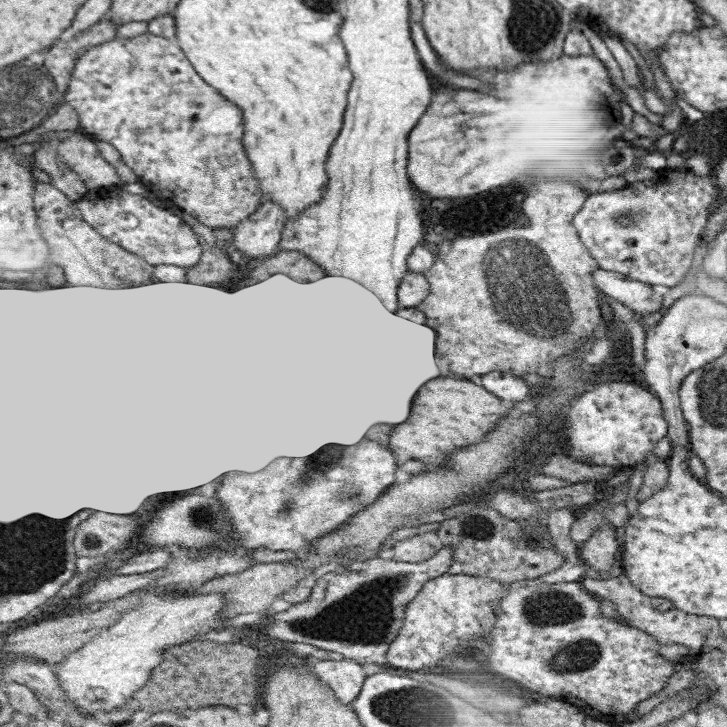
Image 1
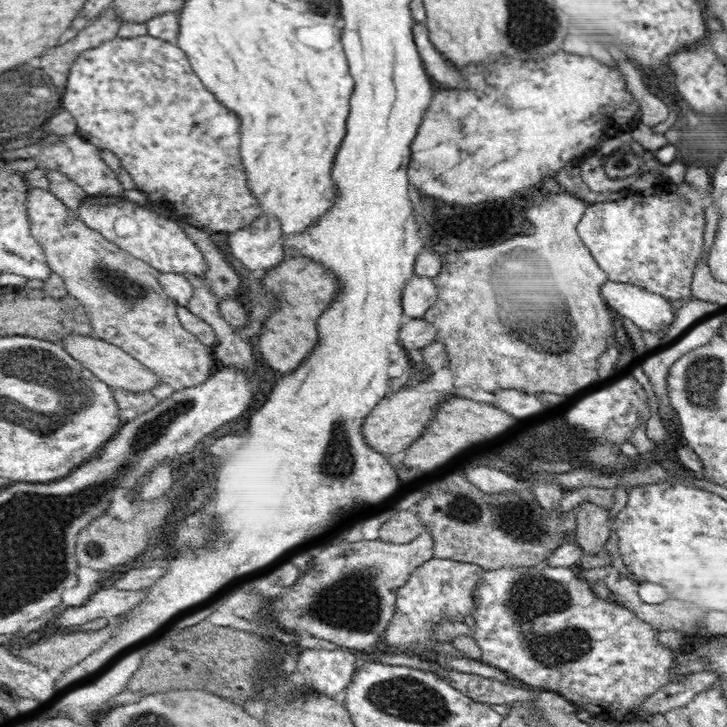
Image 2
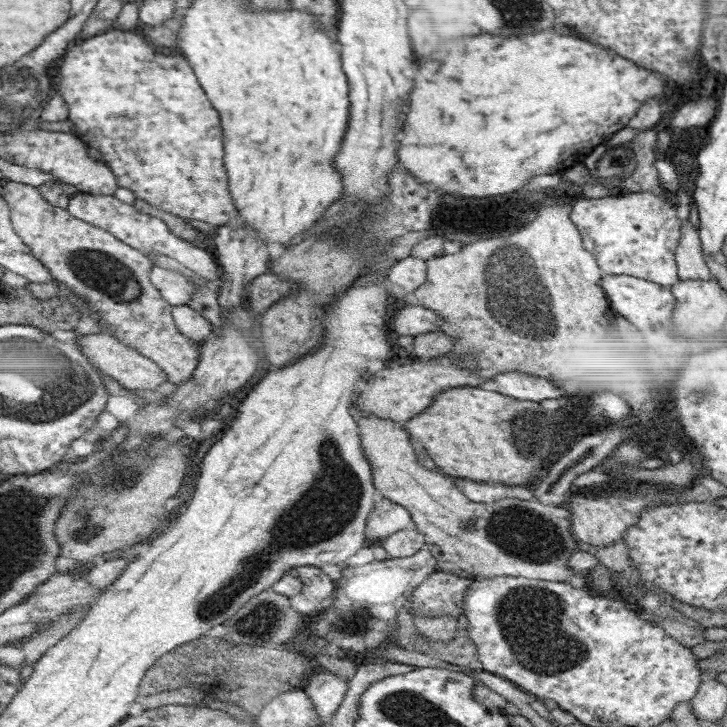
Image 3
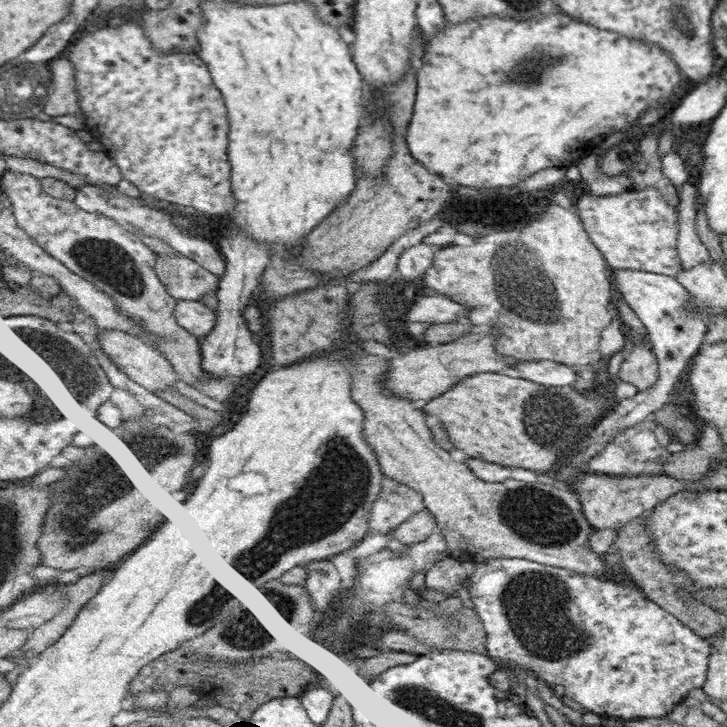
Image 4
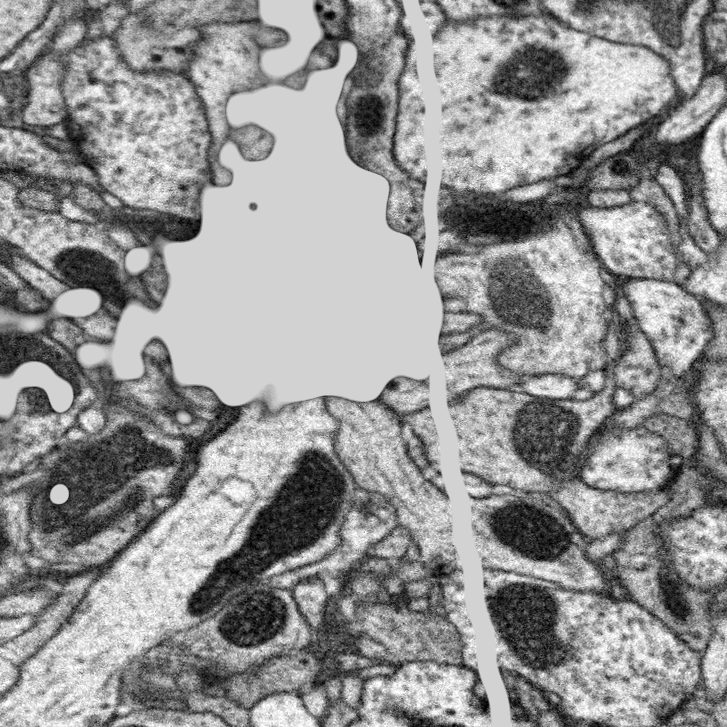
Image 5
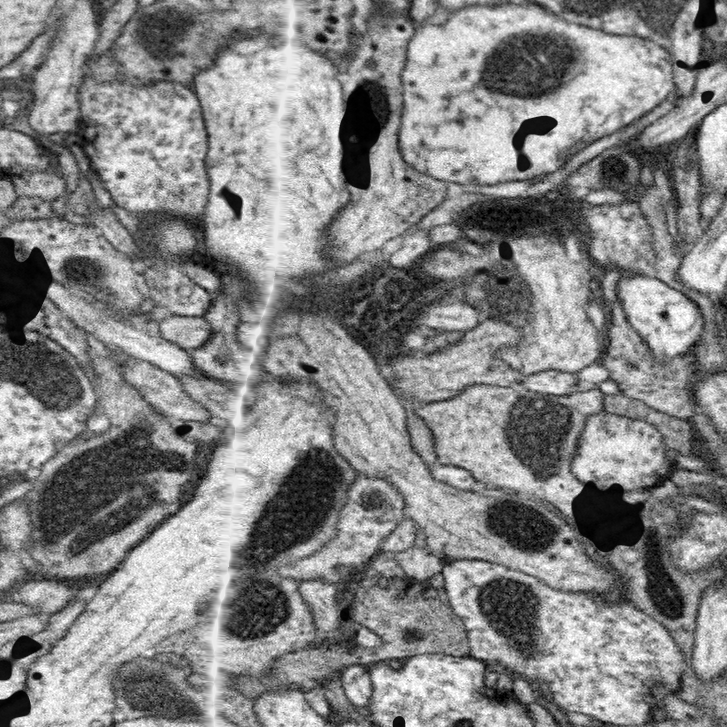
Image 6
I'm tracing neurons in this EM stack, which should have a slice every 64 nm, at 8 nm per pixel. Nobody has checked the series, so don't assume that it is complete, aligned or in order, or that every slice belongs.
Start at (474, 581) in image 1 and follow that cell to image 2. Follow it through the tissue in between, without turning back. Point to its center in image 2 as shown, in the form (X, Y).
(439, 590)

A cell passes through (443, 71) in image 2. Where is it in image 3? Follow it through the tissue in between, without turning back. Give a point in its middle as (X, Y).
(420, 25)

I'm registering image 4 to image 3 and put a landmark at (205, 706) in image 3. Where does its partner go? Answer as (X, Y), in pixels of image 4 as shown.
(197, 714)

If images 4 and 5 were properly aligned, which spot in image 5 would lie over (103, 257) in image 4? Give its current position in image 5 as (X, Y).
(90, 267)

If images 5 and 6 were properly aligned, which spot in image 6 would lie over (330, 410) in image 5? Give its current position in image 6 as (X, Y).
(337, 403)

